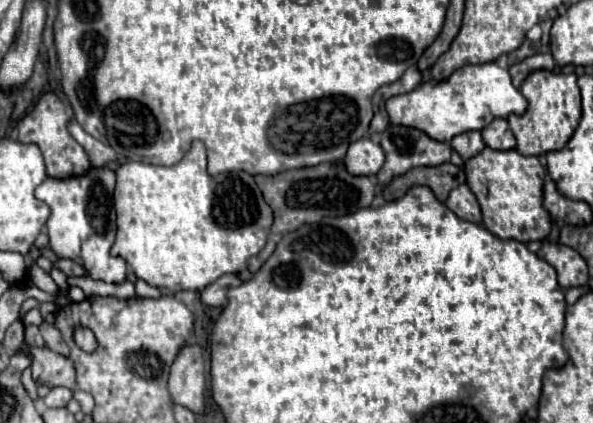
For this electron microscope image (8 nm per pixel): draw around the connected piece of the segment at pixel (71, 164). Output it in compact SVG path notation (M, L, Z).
M45 93L37 105L19 121L19 141L21 143L35 143L45 155L45 167L47 175L55 179L67 179L67 177L77 177L89 171L89 157L85 149L69 135L69 121L73 119L73 109L69 103L63 103L55 93Z

